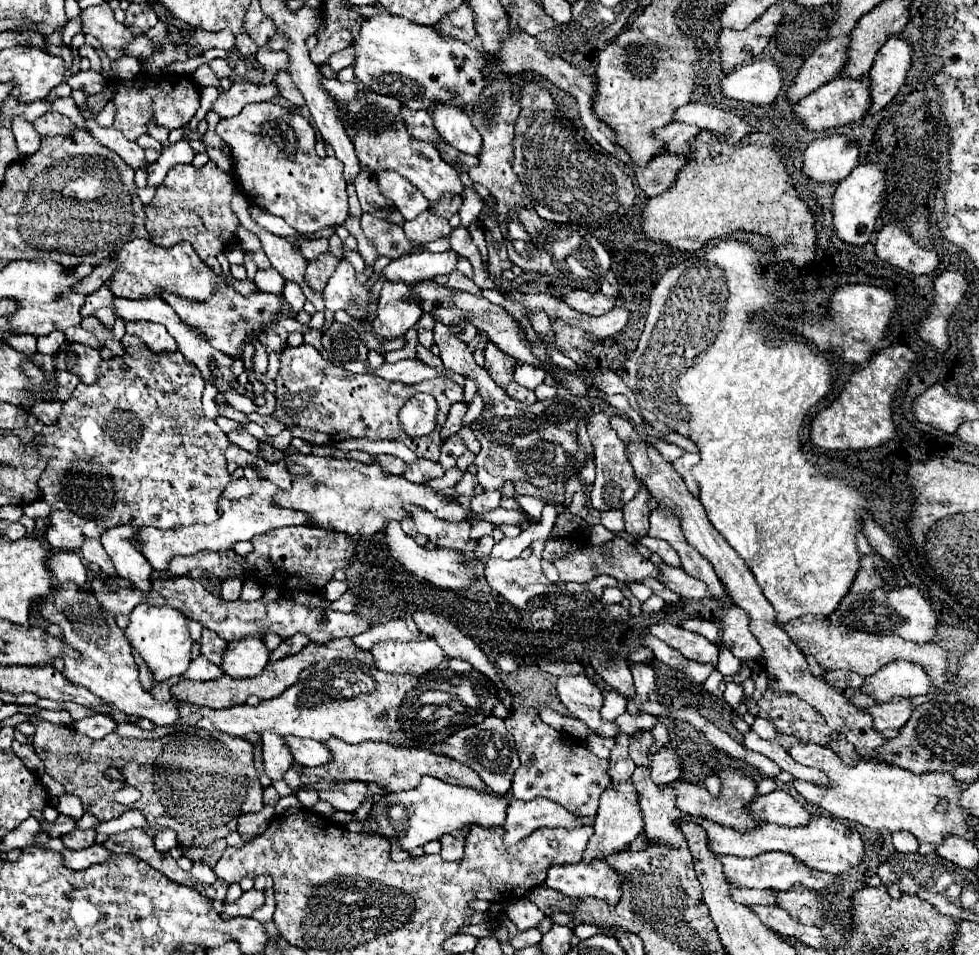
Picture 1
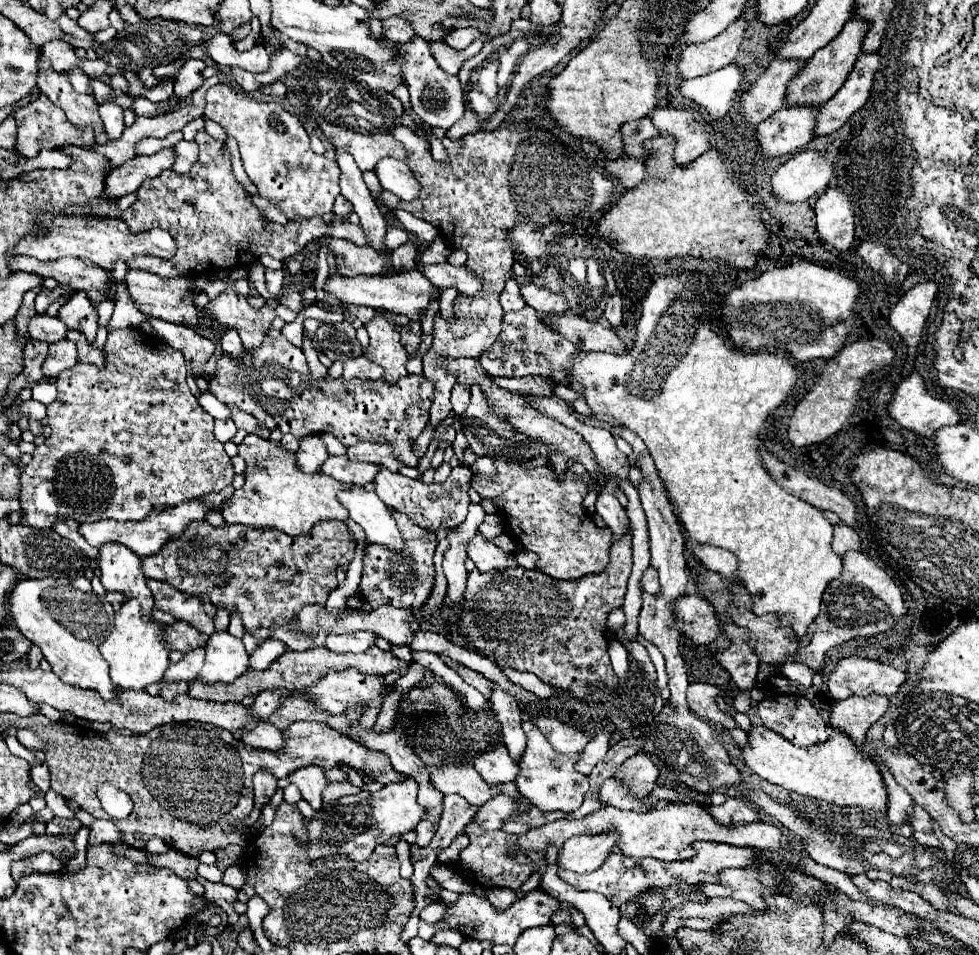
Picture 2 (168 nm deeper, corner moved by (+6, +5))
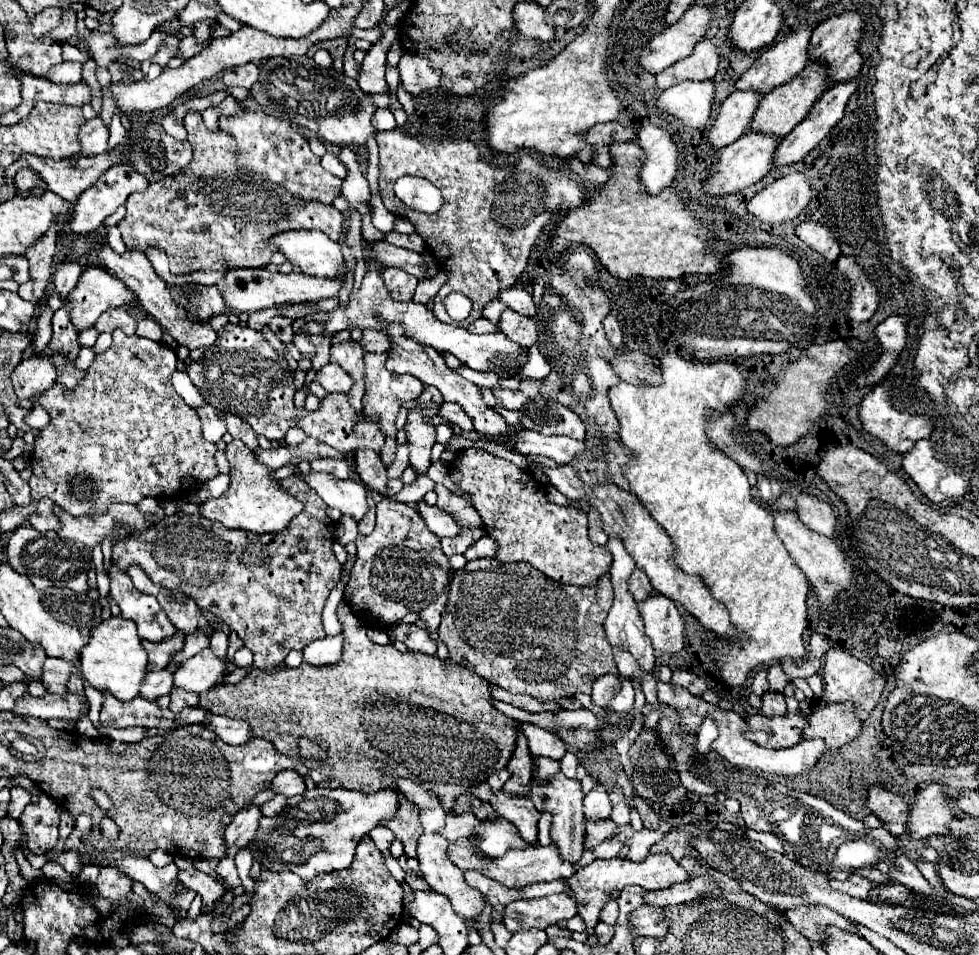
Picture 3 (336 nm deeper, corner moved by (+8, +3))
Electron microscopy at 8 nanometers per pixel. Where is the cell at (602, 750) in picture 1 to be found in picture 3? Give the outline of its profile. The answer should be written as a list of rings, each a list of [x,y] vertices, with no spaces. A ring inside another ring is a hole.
[[[523,724],[523,734],[527,736],[531,760],[537,760],[539,756],[551,758],[551,760],[561,760],[563,754],[567,752],[563,740],[559,740],[557,734],[543,730],[535,724]]]

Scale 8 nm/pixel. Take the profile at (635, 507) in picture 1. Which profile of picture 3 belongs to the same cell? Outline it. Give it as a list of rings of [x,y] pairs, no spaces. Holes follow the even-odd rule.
[[[471,560],[453,572],[449,582],[447,608],[439,624],[439,638],[449,650],[449,658],[477,672],[491,684],[511,694],[527,694],[539,702],[591,694],[593,682],[603,674],[617,674],[613,650],[607,644],[603,620],[611,608],[613,586],[605,574],[595,588],[565,586],[535,570],[527,562],[501,564],[499,560]]]

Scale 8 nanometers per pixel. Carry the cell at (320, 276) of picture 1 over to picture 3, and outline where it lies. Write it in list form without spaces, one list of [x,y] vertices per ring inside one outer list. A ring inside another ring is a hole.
[[[267,308],[267,310],[259,310],[259,312],[251,312],[247,326],[253,330],[263,330],[273,316],[279,316],[279,308]]]

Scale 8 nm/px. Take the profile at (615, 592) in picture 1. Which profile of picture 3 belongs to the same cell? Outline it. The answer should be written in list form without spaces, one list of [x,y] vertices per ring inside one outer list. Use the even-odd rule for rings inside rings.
[[[627,682],[627,684],[623,684],[623,688],[615,694],[615,698],[609,702],[607,710],[609,710],[609,712],[615,712],[615,714],[627,714],[627,712],[631,712],[631,708],[633,708],[633,698],[635,698],[635,690],[633,690],[633,686]]]

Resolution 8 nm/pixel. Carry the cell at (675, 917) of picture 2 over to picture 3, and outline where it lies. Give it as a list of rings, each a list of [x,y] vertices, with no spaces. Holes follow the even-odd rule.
[[[639,906],[629,914],[629,928],[633,936],[659,938],[667,934],[667,920],[663,918],[663,908]]]

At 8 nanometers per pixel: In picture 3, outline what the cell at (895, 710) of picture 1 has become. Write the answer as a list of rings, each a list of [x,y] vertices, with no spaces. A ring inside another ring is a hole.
[[[851,702],[829,704],[809,716],[803,738],[821,738],[827,750],[835,750],[851,742],[861,732],[861,726],[863,722],[855,716],[855,706]]]

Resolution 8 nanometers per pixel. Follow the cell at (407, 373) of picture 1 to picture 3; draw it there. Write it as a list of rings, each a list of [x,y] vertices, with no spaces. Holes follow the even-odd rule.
[[[325,364],[321,370],[317,370],[313,382],[321,384],[325,388],[327,394],[335,394],[335,392],[349,392],[353,380],[337,366],[337,364]]]

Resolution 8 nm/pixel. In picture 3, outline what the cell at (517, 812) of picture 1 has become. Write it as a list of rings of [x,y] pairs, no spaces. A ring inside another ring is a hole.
[[[449,810],[447,826],[443,828],[443,836],[447,836],[449,842],[455,842],[457,838],[463,838],[463,836],[469,838],[477,826],[479,826],[479,818],[473,812],[467,810],[463,814],[457,814],[455,810]]]

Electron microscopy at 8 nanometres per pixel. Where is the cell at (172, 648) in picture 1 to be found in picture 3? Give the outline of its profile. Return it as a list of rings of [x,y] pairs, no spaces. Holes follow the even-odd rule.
[[[111,616],[91,632],[91,640],[79,652],[79,668],[85,684],[99,692],[111,692],[117,700],[133,700],[147,676],[147,652],[135,632],[135,622],[123,616]]]

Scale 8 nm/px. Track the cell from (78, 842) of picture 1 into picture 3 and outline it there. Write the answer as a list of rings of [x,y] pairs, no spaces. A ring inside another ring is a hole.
[[[43,794],[37,804],[27,804],[19,824],[23,826],[31,852],[43,854],[51,850],[59,840],[59,814],[55,800]]]

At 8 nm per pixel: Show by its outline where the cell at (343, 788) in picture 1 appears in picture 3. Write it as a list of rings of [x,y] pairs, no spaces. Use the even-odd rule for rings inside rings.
[[[295,770],[279,772],[273,780],[273,784],[269,784],[269,788],[275,794],[283,794],[283,796],[301,796],[305,792],[303,778]]]

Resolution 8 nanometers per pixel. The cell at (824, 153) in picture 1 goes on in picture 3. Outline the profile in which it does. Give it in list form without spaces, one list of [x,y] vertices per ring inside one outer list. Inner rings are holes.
[[[793,172],[757,192],[753,200],[747,202],[747,212],[765,224],[789,222],[807,208],[809,200],[811,188],[807,176]]]

